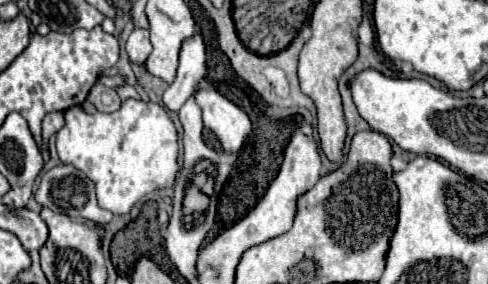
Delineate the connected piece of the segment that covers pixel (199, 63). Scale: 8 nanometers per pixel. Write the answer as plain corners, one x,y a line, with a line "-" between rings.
195,32
193,38
183,40
179,52
179,70
175,82
163,94
163,102
169,110
179,110
185,100
193,94
195,84
203,80
207,74
205,66
205,44
201,32

